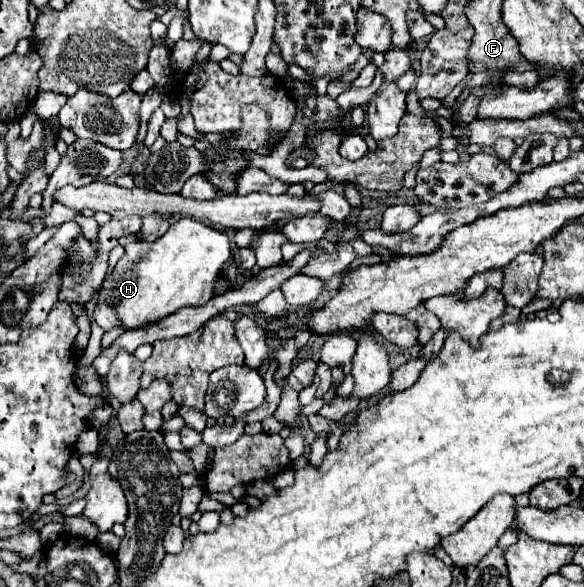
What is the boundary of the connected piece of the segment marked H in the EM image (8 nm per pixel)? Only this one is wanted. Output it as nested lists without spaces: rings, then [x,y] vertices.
[[[181,217],[157,241],[135,241],[125,247],[125,255],[115,265],[111,277],[103,281],[95,321],[105,331],[119,323],[125,329],[137,329],[181,307],[205,305],[213,297],[215,281],[229,257],[231,245],[225,231],[207,227],[191,217]]]

